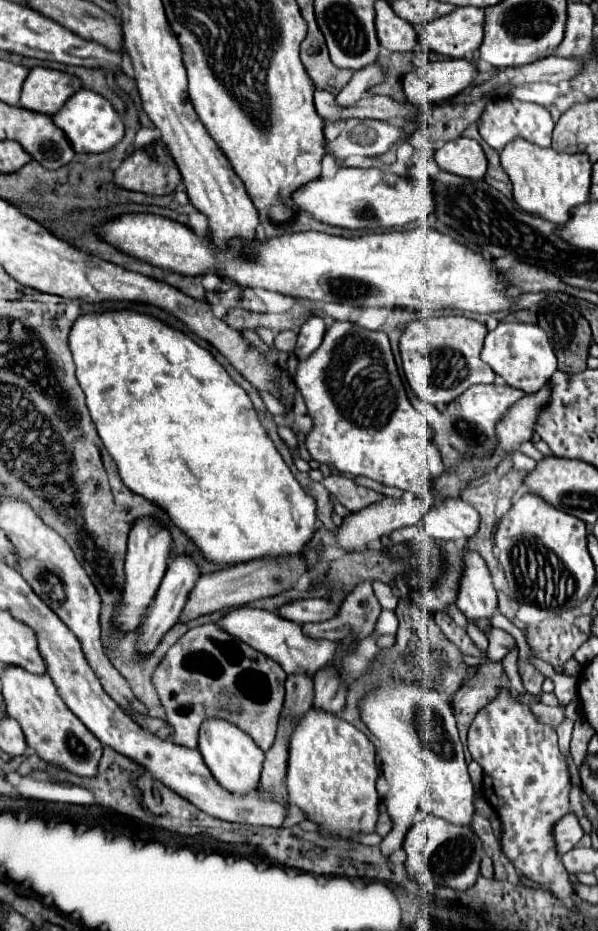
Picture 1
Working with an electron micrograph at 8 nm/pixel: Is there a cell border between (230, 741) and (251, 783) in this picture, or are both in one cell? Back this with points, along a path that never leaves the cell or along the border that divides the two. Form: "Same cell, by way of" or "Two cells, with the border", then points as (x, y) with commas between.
Same cell, by way of (245, 762)

